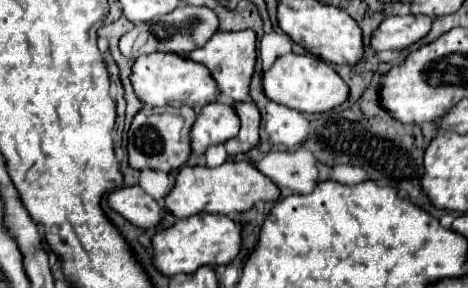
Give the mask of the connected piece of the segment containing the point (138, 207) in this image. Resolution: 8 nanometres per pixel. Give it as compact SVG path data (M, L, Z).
M139 186L113 190L107 196L107 204L111 210L119 212L123 218L127 218L131 224L139 228L153 228L161 222L163 208Z

